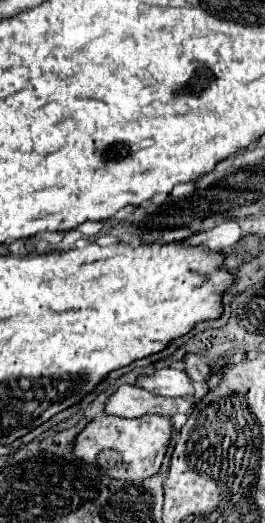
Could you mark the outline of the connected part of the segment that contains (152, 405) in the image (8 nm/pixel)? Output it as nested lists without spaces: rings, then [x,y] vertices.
[[[120,386],[116,394],[106,404],[106,414],[122,416],[122,418],[140,418],[148,414],[174,416],[174,414],[190,414],[194,402],[186,398],[164,398],[156,396],[140,386]]]

